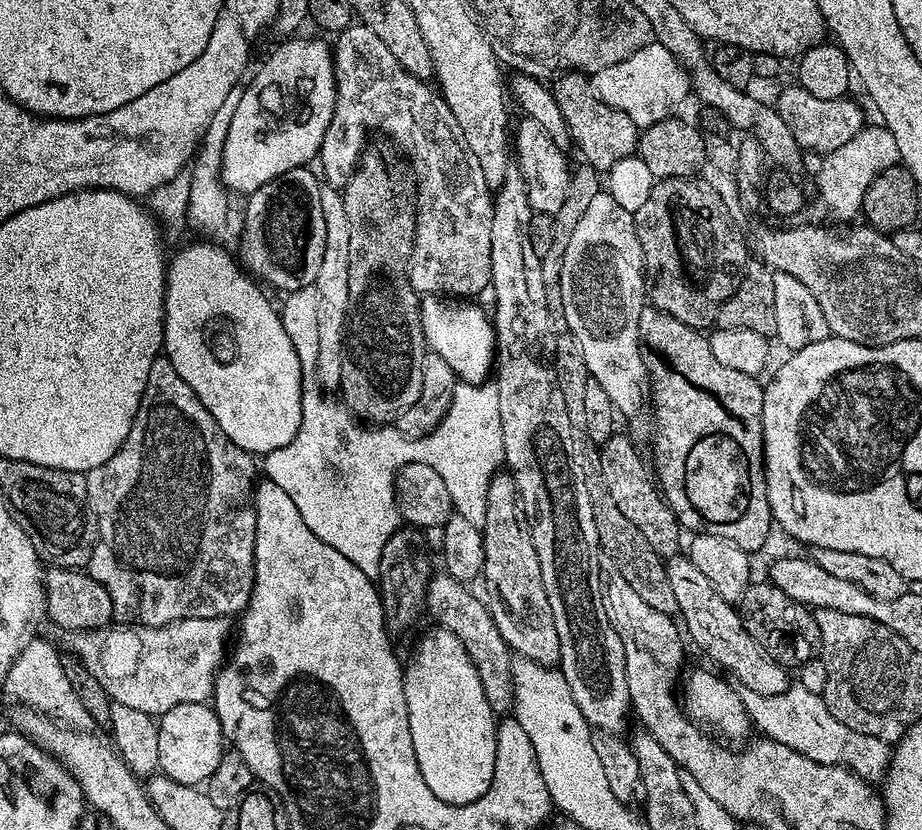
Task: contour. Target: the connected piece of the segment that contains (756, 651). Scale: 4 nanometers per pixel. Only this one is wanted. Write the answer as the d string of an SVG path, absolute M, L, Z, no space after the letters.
M677 554L667 561L668 581L678 598L678 616L683 627L692 635L692 640L717 664L717 669L726 668L740 680L743 687L754 690L760 696L779 696L790 687L789 669L779 664L746 630L740 613L698 571L698 566L689 562L687 555Z

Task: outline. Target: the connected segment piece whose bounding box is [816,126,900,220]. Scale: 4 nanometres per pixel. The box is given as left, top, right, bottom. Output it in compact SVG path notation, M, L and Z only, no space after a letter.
M865 126L860 129L846 146L838 146L838 150L827 153L820 164L820 177L816 184L820 187L820 196L824 204L840 220L852 220L861 215L866 198L866 190L878 174L897 167L900 164L898 142L894 142L894 134L883 126L871 128Z

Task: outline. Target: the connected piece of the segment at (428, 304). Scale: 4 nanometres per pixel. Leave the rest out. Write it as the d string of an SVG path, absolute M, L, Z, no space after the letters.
M428 294L420 302L420 321L424 331L424 343L438 354L454 370L454 374L466 384L484 384L489 379L496 358L496 330L493 321L476 305L460 298L445 298L440 294Z

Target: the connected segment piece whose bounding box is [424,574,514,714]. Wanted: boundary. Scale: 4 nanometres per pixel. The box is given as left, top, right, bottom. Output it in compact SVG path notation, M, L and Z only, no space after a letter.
M447 574L433 575L428 581L428 591L424 593L424 603L427 615L432 615L437 625L446 630L450 630L462 646L466 653L474 662L478 670L478 678L482 682L482 690L490 702L493 713L504 714L513 707L514 697L512 695L512 661L513 655L510 653L508 643L498 634L498 630L492 621L492 615L488 613L487 603L479 595L472 596L472 592L467 583L462 580L455 580L453 576Z

